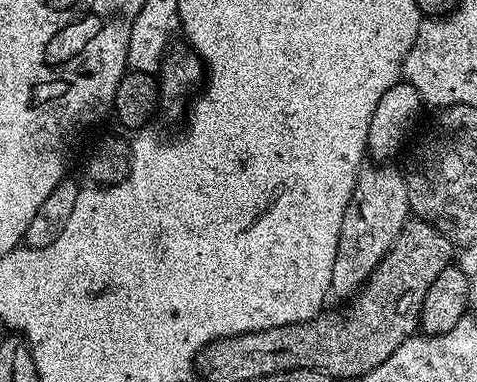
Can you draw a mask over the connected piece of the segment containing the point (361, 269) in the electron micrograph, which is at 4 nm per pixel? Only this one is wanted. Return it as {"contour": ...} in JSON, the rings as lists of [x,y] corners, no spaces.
{"contour":[[[370,165],[360,170],[345,217],[341,221],[341,237],[337,241],[337,257],[333,257],[332,296],[344,301],[359,294],[364,283],[389,253],[395,238],[412,214],[409,189],[404,172],[394,171],[391,165]]]}

